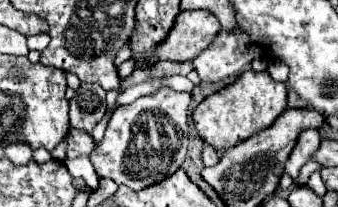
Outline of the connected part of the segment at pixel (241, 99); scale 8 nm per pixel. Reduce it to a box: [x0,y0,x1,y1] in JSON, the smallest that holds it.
[194,71,288,151]

